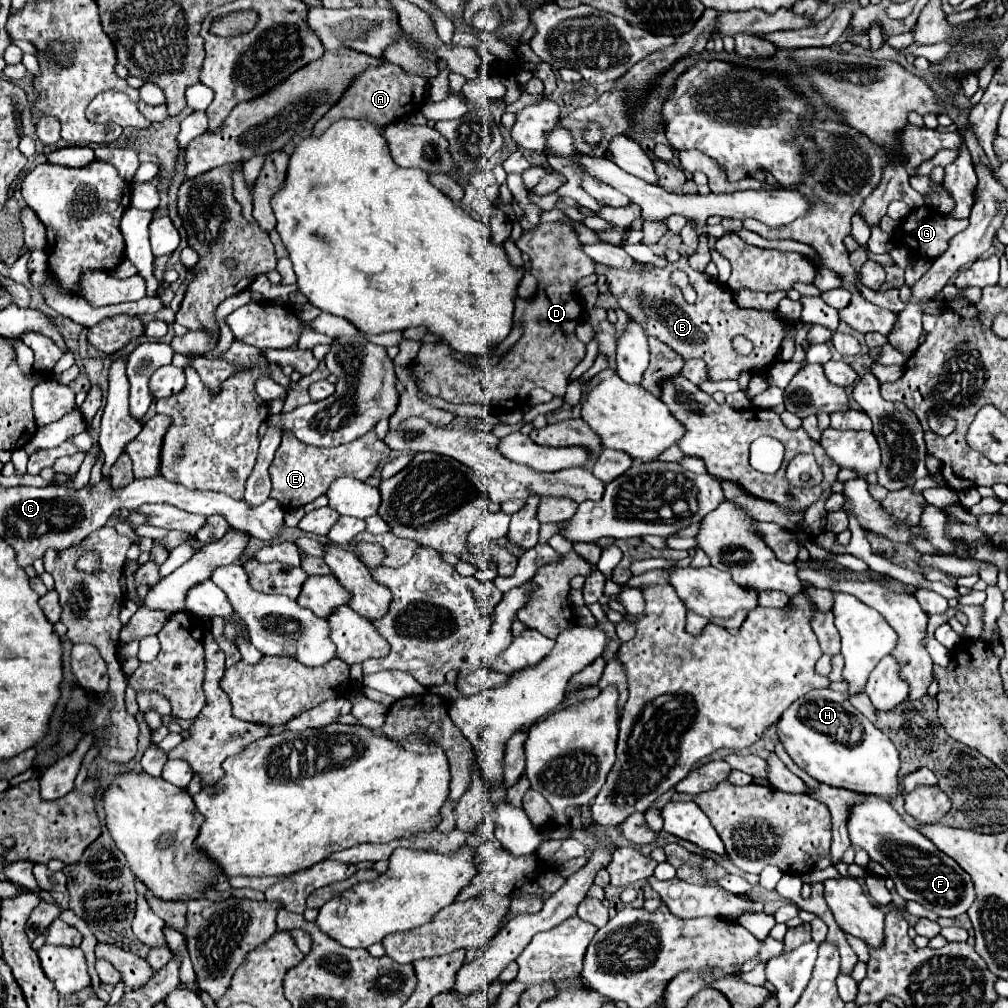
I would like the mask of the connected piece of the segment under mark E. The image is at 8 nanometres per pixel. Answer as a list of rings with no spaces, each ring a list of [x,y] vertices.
[[[284,430],[282,444],[276,450],[274,462],[270,464],[270,478],[272,478],[272,498],[278,500],[282,508],[300,508],[308,502],[316,500],[318,496],[326,494],[332,480],[340,476],[352,476],[356,480],[366,480],[372,476],[376,466],[388,458],[390,448],[382,440],[378,440],[376,432],[370,430],[366,436],[360,436],[358,440],[352,440],[342,446],[334,448],[318,448],[300,442],[290,430]]]

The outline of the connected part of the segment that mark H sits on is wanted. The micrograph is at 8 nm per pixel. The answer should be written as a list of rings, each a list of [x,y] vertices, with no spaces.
[[[828,688],[810,690],[780,716],[776,732],[794,764],[818,782],[880,798],[896,798],[900,794],[900,758],[896,746],[844,694]]]

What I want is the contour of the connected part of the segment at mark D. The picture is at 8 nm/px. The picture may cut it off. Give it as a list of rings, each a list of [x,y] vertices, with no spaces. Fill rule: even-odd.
[[[566,222],[538,224],[532,230],[522,232],[516,246],[532,258],[530,274],[538,280],[534,298],[516,298],[514,322],[524,322],[524,336],[494,370],[474,370],[472,366],[452,358],[452,350],[444,342],[422,346],[408,370],[414,376],[418,390],[426,396],[438,396],[452,404],[506,400],[506,408],[520,408],[526,404],[528,392],[536,386],[546,388],[554,396],[564,396],[572,370],[586,354],[586,346],[576,338],[576,326],[578,320],[582,320],[582,306],[578,296],[574,296],[574,284],[582,276],[594,272],[594,262],[580,250],[582,244],[578,242],[572,226]]]

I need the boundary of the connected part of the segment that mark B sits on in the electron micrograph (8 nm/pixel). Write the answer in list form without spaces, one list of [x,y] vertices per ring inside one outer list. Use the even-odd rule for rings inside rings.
[[[680,256],[678,262],[668,264],[666,268],[654,268],[652,272],[642,272],[636,268],[608,268],[606,278],[608,286],[614,288],[614,296],[618,296],[618,306],[628,314],[630,320],[638,320],[638,324],[646,328],[648,336],[668,344],[682,358],[706,360],[708,376],[712,380],[738,380],[742,372],[754,372],[756,368],[768,370],[772,362],[778,360],[782,340],[788,336],[788,322],[784,318],[770,310],[740,308],[734,302],[734,292],[730,292],[726,284],[708,278],[704,272],[692,270],[688,256]],[[674,270],[684,270],[690,276],[690,284],[698,294],[694,304],[688,304],[680,288],[670,284],[670,274]],[[734,336],[748,338],[753,344],[752,352],[740,356],[732,346]]]

